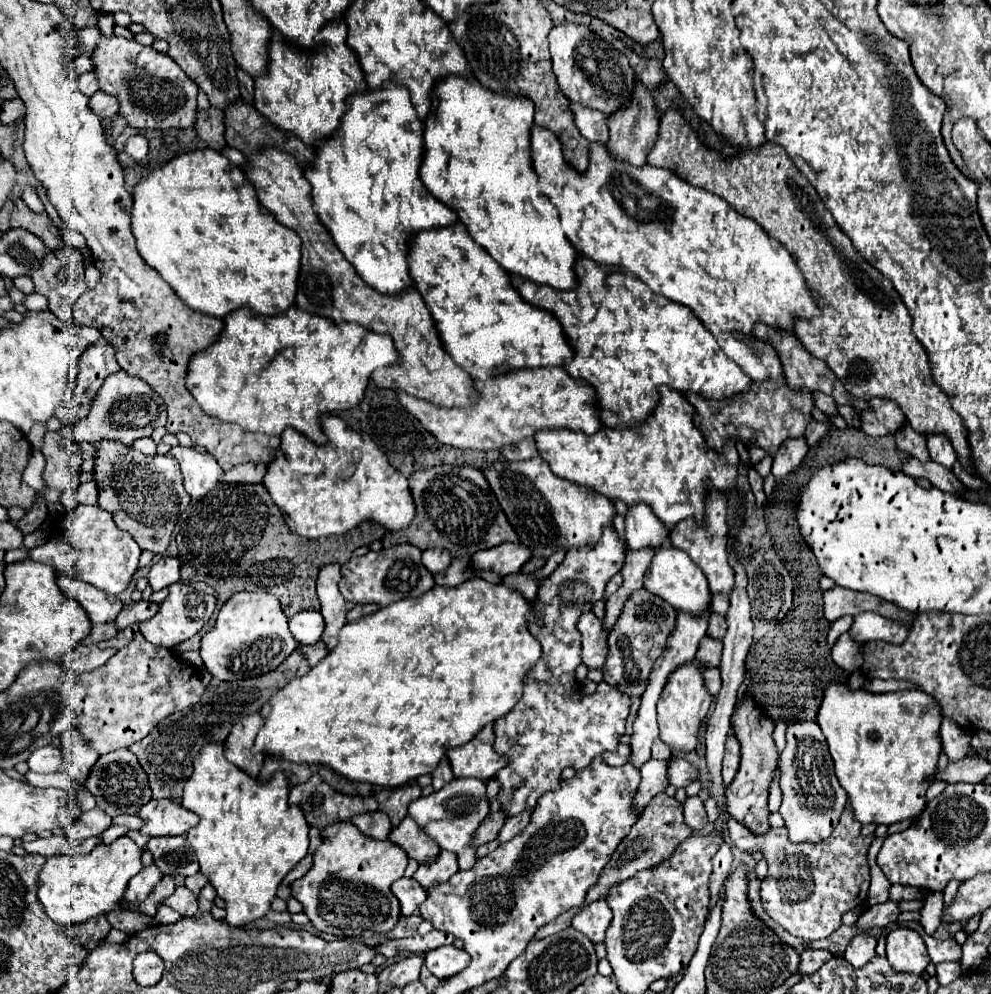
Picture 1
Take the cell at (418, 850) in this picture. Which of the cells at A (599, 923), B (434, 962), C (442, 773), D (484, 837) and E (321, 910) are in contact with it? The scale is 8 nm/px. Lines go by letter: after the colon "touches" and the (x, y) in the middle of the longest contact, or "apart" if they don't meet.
A: apart
B: apart
C: apart
D: apart
E: touches (399, 847)

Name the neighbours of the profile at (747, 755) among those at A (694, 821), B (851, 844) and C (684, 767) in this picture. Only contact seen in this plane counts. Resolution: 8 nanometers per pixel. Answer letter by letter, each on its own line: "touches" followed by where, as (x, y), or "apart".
A: apart
B: touches (748, 828)
C: apart

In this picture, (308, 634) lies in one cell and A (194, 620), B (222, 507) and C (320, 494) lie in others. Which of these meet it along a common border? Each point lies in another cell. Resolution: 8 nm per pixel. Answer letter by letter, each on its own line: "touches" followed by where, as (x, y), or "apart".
A: apart
B: touches (302, 611)
C: apart

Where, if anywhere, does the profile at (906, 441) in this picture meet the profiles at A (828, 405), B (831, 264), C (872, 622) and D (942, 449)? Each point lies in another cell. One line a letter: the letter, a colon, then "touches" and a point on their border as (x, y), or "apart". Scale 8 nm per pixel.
A: apart
B: touches (915, 430)
C: apart
D: touches (927, 449)

